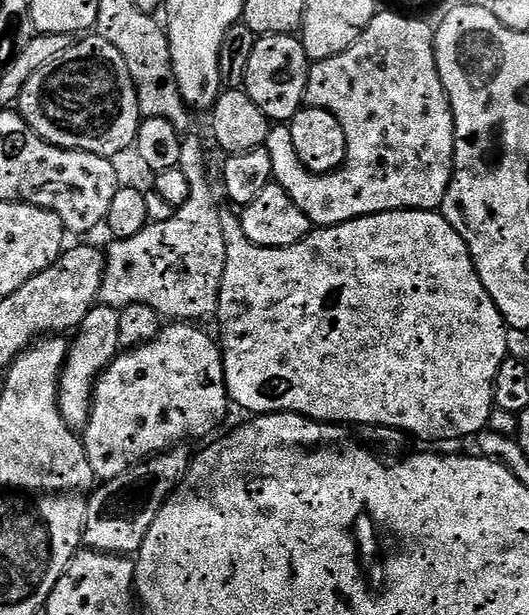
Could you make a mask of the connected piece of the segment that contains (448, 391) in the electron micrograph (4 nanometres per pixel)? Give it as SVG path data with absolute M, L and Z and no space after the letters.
M407 210L405 212L381 212L371 216L361 216L355 220L349 220L343 224L337 224L331 228L315 227L310 235L305 236L296 246L287 248L265 248L256 246L244 238L244 226L242 217L237 211L220 211L220 226L224 230L224 246L226 247L226 261L224 262L224 278L220 286L220 298L218 299L218 314L216 323L222 331L220 335L220 347L222 349L222 361L224 362L224 378L226 379L226 392L231 401L238 404L246 414L265 414L268 412L294 412L298 416L306 416L309 420L321 420L323 424L336 424L339 426L351 426L350 424L362 424L361 426L377 426L379 428L397 428L399 432L409 434L411 437L423 436L426 440L458 440L461 436L477 437L490 423L490 414L494 411L494 383L500 366L508 359L506 354L506 330L507 323L502 319L496 302L488 294L484 282L480 282L480 274L474 269L474 260L470 256L468 246L460 234L456 234L454 227L442 217L441 211L416 212Z

